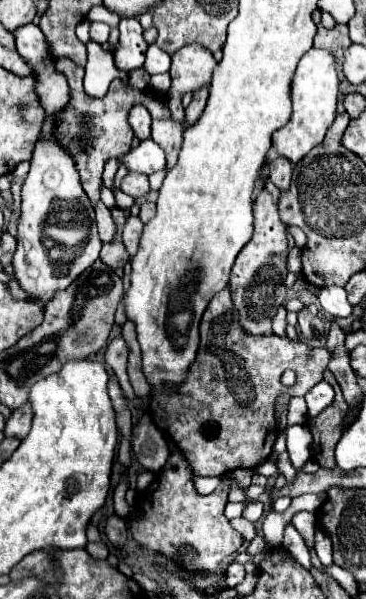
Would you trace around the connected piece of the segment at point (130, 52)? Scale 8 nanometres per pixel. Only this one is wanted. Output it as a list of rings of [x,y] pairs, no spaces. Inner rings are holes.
[[[121,19],[119,23],[119,47],[115,49],[115,65],[121,71],[139,69],[145,63],[145,53],[149,43],[143,37],[143,27],[137,19]]]

